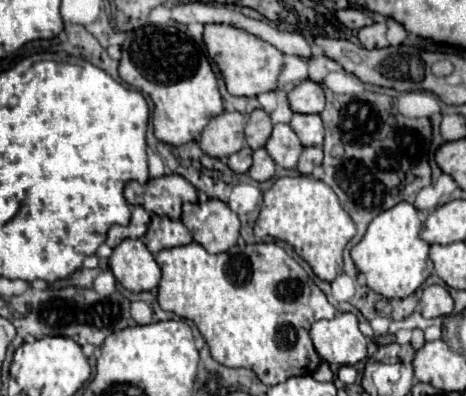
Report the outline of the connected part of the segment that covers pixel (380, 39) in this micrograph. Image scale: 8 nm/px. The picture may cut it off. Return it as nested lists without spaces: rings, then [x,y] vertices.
[[[376,22],[372,26],[360,28],[358,32],[358,40],[364,48],[374,50],[374,48],[386,48],[388,46],[388,38],[386,38],[386,24],[384,22]]]

